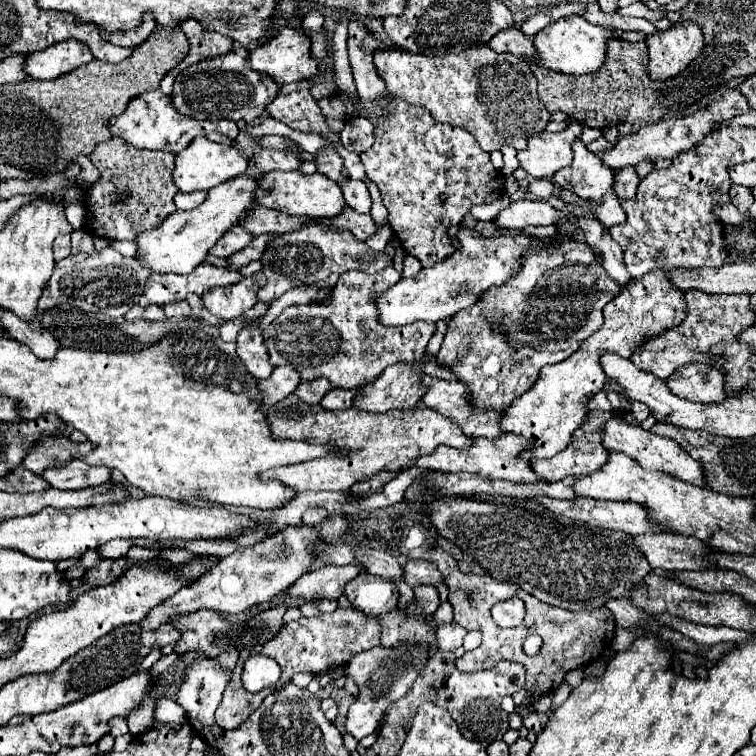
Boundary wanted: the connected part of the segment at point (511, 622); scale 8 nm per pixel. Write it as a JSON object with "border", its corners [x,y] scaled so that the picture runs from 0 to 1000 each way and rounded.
{"border":[[[671,792],[671,795],[663,795],[663,798],[655,798],[649,803],[649,813],[652,813],[652,821],[660,827],[660,829],[684,829],[692,824],[692,816],[694,816],[694,800],[692,795],[687,792]]]}

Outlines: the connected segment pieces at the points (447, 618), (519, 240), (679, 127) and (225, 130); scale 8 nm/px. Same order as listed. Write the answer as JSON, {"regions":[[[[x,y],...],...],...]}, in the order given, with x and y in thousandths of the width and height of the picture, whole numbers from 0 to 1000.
{"regions":[[[[586,795],[586,798],[581,800],[581,806],[575,808],[575,821],[578,821],[578,827],[586,827],[586,824],[597,824],[597,821],[599,821],[597,800],[591,800],[591,795]]],[[[610,303],[607,319],[610,329],[591,340],[591,345],[581,345],[570,353],[562,353],[544,369],[533,366],[509,388],[493,393],[504,430],[544,430],[549,425],[578,427],[602,417],[610,409],[618,409],[620,403],[628,403],[636,388],[644,385],[649,377],[663,377],[679,366],[687,353],[689,337],[700,329],[702,319],[708,321],[713,316],[705,311],[642,316],[620,303]]],[[[964,118],[951,134],[946,134],[946,136],[943,136],[940,142],[935,142],[933,147],[925,147],[925,149],[911,152],[911,155],[903,155],[903,157],[885,157],[885,160],[853,165],[853,168],[848,168],[843,176],[835,176],[835,179],[821,181],[813,194],[808,194],[806,200],[798,202],[795,213],[798,213],[798,218],[803,218],[806,224],[816,226],[816,224],[824,224],[824,221],[840,221],[843,216],[856,213],[856,210],[869,210],[869,208],[888,210],[888,208],[893,208],[896,202],[909,200],[909,197],[914,197],[919,189],[925,189],[938,173],[943,173],[943,171],[951,165],[951,160],[964,157],[964,155],[972,155],[972,152],[985,149],[985,147],[991,147],[988,131],[978,123],[978,118]]],[[[213,118],[194,120],[168,136],[168,144],[157,155],[147,155],[147,163],[142,165],[147,171],[149,181],[157,181],[168,187],[168,192],[179,192],[181,197],[197,197],[197,200],[224,200],[224,202],[237,202],[242,200],[258,181],[263,179],[276,179],[282,173],[311,184],[313,181],[313,165],[306,157],[290,157],[290,160],[276,160],[276,157],[255,157],[245,155],[231,147],[226,131],[216,126]]]]}

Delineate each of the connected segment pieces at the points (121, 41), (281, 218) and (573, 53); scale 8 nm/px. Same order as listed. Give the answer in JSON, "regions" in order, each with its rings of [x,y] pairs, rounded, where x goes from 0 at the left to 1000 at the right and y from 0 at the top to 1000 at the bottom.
{"regions":[[[[192,17],[184,36],[171,38],[171,41],[152,41],[147,46],[147,57],[160,60],[160,62],[181,62],[197,49],[202,38],[205,38],[205,22],[200,22],[200,17]]],[[[337,269],[337,276],[332,276],[332,287],[327,287],[327,292],[321,292],[319,300],[327,303],[332,311],[345,311],[345,308],[390,306],[401,295],[406,295],[406,287],[388,287]]],[[[769,20],[742,22],[739,28],[724,33],[708,46],[705,60],[713,67],[713,75],[702,83],[742,97],[782,97],[800,81],[800,62],[803,52],[808,52],[808,44],[811,41],[803,36],[790,36],[776,30]]]]}

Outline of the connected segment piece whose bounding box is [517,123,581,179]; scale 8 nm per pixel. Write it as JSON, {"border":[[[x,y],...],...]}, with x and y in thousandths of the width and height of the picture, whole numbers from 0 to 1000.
{"border":[[[755,163],[747,173],[742,176],[710,176],[700,181],[697,197],[684,202],[684,210],[689,221],[702,231],[702,234],[729,234],[734,231],[742,221],[755,218],[758,213],[758,197],[755,189],[761,181],[769,179],[769,165]]]}

